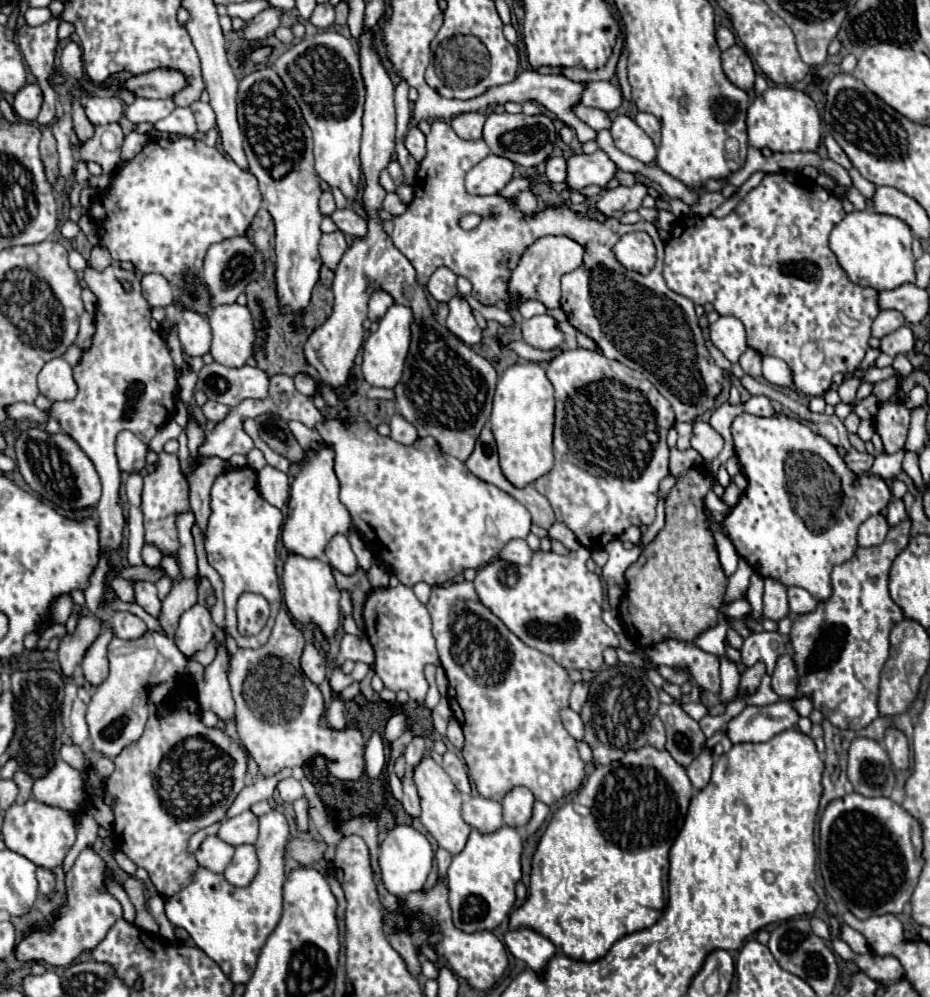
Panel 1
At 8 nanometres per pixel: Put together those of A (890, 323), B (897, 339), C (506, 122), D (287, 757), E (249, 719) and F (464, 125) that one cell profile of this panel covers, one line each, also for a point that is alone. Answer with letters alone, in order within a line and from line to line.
A
B
C
D E
F

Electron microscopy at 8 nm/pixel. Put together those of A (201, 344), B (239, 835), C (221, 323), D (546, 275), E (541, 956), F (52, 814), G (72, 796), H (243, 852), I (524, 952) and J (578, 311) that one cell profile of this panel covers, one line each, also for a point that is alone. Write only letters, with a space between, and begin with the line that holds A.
A
B
C
D
E I
F
G
H
J

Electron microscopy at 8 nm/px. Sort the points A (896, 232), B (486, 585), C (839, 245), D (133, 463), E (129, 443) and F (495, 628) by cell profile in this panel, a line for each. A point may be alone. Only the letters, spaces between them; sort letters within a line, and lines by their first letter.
A C
B
D E
F

